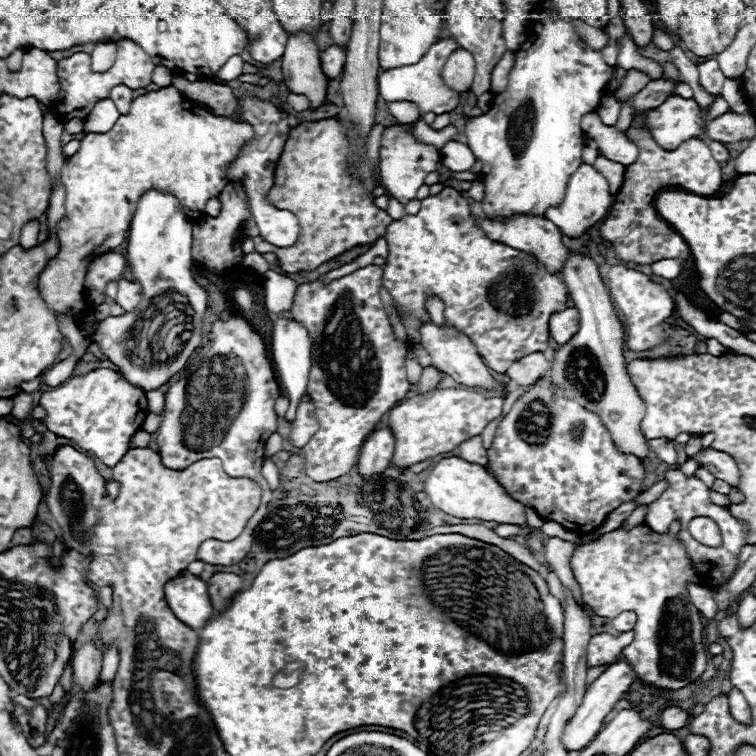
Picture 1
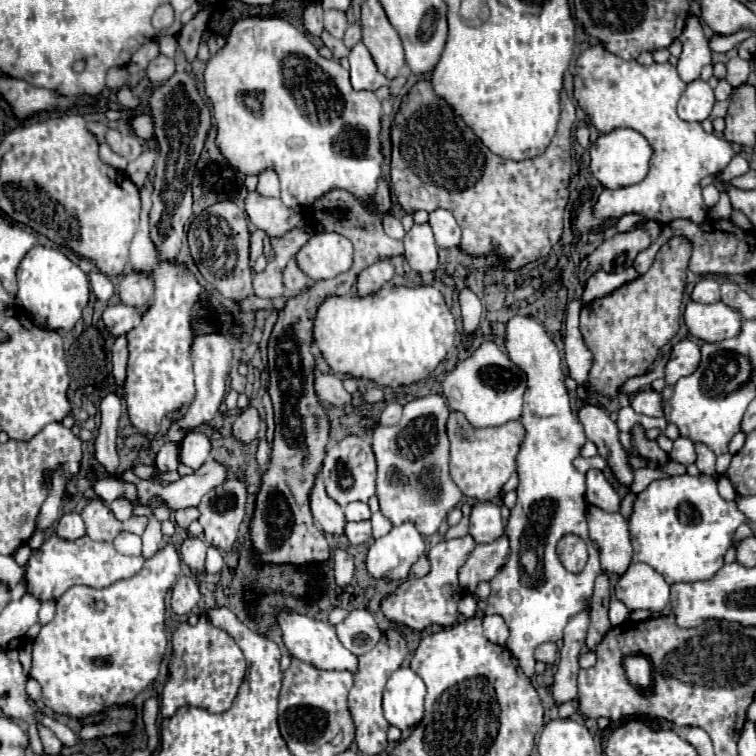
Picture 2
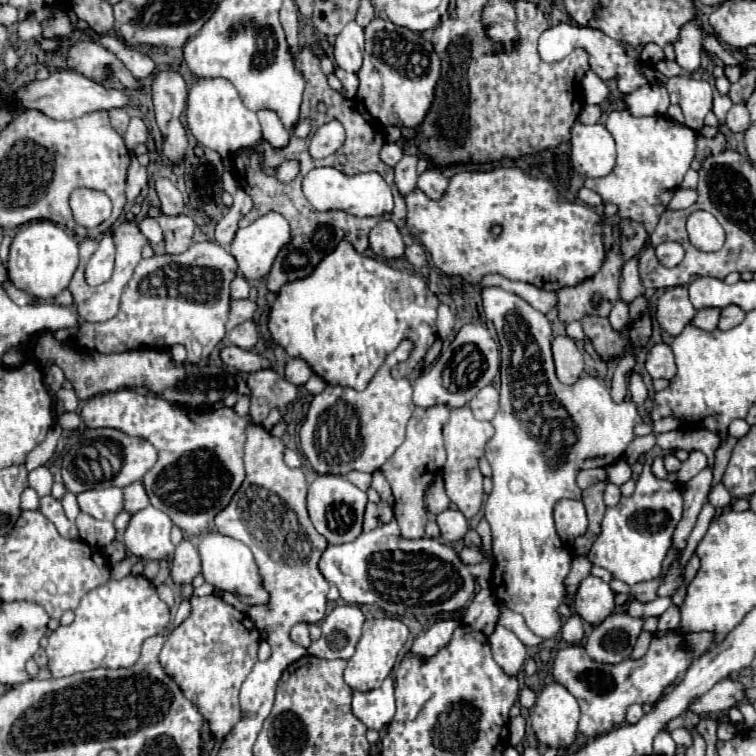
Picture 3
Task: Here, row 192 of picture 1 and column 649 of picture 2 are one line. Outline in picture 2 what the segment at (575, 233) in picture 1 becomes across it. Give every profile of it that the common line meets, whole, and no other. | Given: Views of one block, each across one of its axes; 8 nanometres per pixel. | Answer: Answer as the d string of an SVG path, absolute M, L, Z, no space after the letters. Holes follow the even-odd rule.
M630 564L626 574L618 580L616 584L616 598L626 604L628 610L650 610L654 614L662 612L670 600L670 584L666 584L664 576L658 574L652 566L648 564Z

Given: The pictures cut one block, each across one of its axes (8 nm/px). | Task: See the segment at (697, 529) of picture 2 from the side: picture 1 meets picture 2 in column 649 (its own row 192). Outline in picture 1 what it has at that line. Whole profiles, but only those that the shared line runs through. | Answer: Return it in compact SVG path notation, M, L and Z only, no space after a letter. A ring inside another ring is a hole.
M542 10L542 18L536 22L533 34L514 56L506 90L494 98L492 108L484 116L468 118L464 124L468 148L484 162L480 172L486 184L482 208L488 216L508 216L512 212L544 216L548 206L558 206L562 202L568 178L582 164L586 134L580 128L580 120L584 114L598 108L612 70L614 68L604 62L600 50L596 52L580 40L572 22L552 20L552 14Z

